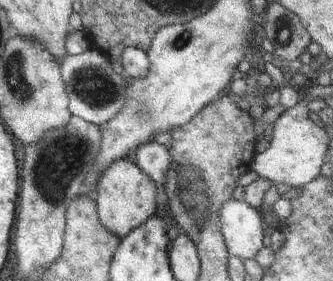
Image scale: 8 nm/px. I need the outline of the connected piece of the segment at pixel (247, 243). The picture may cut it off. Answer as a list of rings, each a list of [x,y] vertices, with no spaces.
[[[230,199],[220,207],[218,219],[223,239],[228,243],[228,251],[242,261],[254,260],[262,249],[262,237],[265,237],[258,210],[246,200]]]

